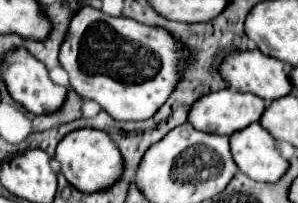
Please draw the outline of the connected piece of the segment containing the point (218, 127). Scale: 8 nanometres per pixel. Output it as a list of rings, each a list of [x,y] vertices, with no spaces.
[[[224,89],[196,99],[192,111],[188,113],[188,123],[204,133],[230,135],[254,121],[260,121],[264,109],[264,99],[252,93]]]

